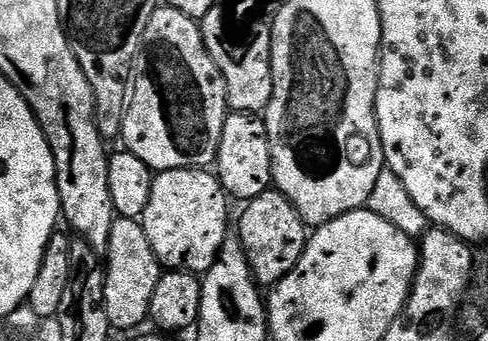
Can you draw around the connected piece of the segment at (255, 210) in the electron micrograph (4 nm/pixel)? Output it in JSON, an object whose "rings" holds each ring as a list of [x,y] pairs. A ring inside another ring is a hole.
{"rings":[[[269,190],[255,200],[246,201],[244,208],[247,209],[239,216],[237,239],[247,255],[252,276],[260,285],[274,286],[297,266],[301,254],[306,250],[308,225],[304,224],[301,214],[297,214],[295,207],[278,190]]]}

